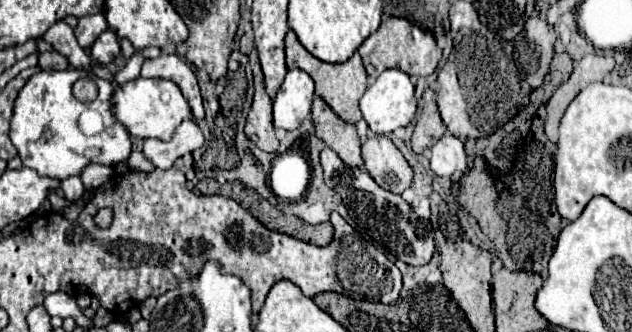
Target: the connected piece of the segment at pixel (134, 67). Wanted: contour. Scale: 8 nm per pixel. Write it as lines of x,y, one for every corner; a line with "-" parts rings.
134,52
134,56
130,58
130,62
126,64
126,68
122,72
118,72
118,84
122,82
128,82
128,80
134,80
140,76
140,68
142,68
142,56
140,52

